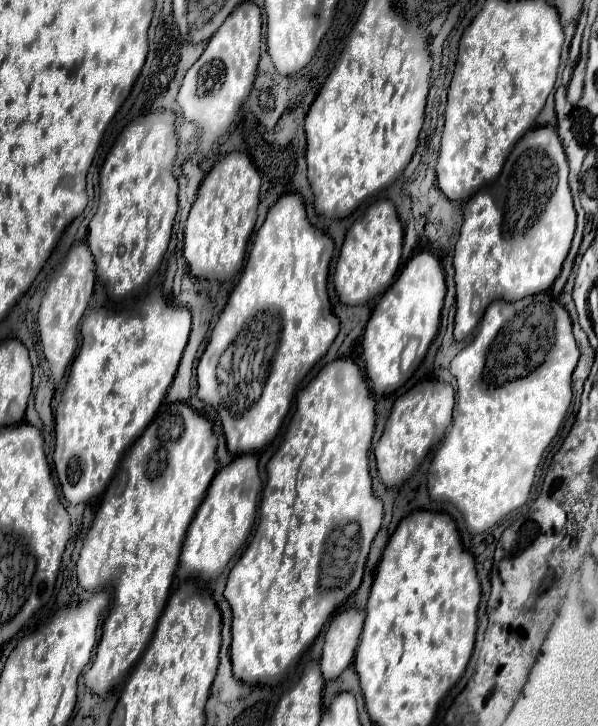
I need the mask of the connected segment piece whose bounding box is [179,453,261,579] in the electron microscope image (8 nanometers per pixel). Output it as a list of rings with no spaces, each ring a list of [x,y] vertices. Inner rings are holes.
[[[253,453],[237,455],[227,467],[223,467],[211,481],[207,497],[199,505],[183,543],[179,573],[199,575],[215,579],[223,573],[231,557],[247,541],[257,509],[257,495],[261,489],[261,479],[257,471],[257,457]]]

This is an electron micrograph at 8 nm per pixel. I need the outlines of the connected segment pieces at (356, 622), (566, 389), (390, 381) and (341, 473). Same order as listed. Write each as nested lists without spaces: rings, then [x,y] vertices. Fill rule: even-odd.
[[[353,607],[333,617],[325,633],[325,645],[321,655],[321,671],[325,681],[337,679],[341,671],[351,665],[363,629],[363,621],[365,621],[365,613]]]
[[[549,293],[513,303],[493,301],[473,343],[451,361],[451,373],[457,379],[457,403],[453,421],[431,461],[427,489],[429,497],[433,493],[433,499],[449,501],[463,513],[469,533],[487,531],[527,501],[541,455],[557,435],[571,403],[571,375],[577,361],[579,347],[571,333],[571,319]]]
[[[421,251],[421,253],[413,255],[411,261],[403,267],[403,273],[399,273],[397,281],[379,299],[379,303],[365,327],[365,333],[363,333],[365,373],[369,377],[375,393],[379,393],[379,395],[393,393],[405,383],[405,377],[399,369],[399,355],[401,355],[403,347],[409,343],[409,339],[413,339],[413,337],[419,339],[419,349],[417,349],[413,367],[417,367],[421,363],[431,341],[437,335],[443,299],[445,299],[445,277],[443,277],[443,269],[441,269],[441,263],[437,261],[437,257],[429,251]]]
[[[345,357],[345,359],[335,359],[335,361],[327,363],[317,373],[317,377],[305,389],[301,389],[297,393],[297,409],[291,417],[291,423],[289,423],[287,433],[283,437],[283,443],[279,445],[277,453],[267,463],[267,475],[269,477],[267,477],[267,487],[263,489],[263,501],[261,501],[261,507],[259,507],[261,521],[257,525],[257,531],[255,531],[251,543],[243,551],[241,559],[231,569],[231,573],[227,577],[227,587],[225,587],[225,593],[223,593],[225,599],[231,605],[231,611],[233,611],[231,663],[233,663],[233,675],[239,681],[249,683],[255,677],[275,677],[275,675],[285,673],[301,657],[301,653],[313,645],[315,637],[323,629],[329,615],[337,609],[337,605],[343,603],[359,587],[369,547],[371,547],[371,543],[373,543],[373,539],[375,539],[375,535],[381,527],[381,519],[383,519],[383,503],[373,495],[371,475],[369,475],[369,447],[371,447],[373,431],[375,431],[375,401],[373,401],[371,389],[367,385],[367,379],[361,373],[361,369],[355,365],[355,361]]]

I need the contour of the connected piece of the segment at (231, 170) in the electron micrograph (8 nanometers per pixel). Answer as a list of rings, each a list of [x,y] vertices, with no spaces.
[[[233,151],[203,179],[185,223],[183,257],[195,277],[227,281],[243,267],[249,235],[257,221],[261,177],[245,153]]]

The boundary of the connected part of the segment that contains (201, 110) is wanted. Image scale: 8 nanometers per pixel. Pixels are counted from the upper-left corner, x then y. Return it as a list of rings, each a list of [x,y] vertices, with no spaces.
[[[243,1],[233,9],[231,17],[217,29],[217,33],[207,43],[203,55],[187,71],[183,85],[177,95],[177,103],[187,121],[193,121],[201,129],[199,149],[209,151],[209,147],[229,129],[239,107],[249,97],[255,81],[257,61],[261,47],[261,11],[253,1]]]

